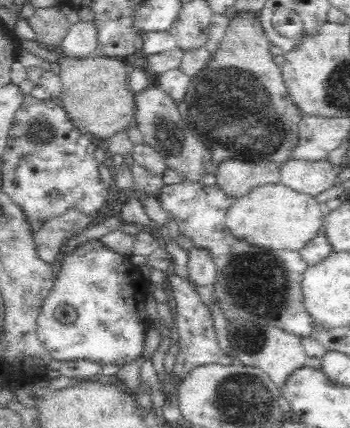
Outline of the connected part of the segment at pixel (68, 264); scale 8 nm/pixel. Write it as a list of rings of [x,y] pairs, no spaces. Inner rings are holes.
[[[100,240],[88,241],[68,256],[63,256],[57,265],[55,281],[42,312],[37,318],[37,337],[44,348],[56,361],[90,360],[98,364],[123,367],[143,356],[145,334],[152,328],[152,318],[146,311],[148,280],[140,267],[134,265],[130,255],[119,254],[106,247]],[[61,304],[70,304],[76,308],[77,319],[69,324],[62,324],[54,318],[54,309]]]

